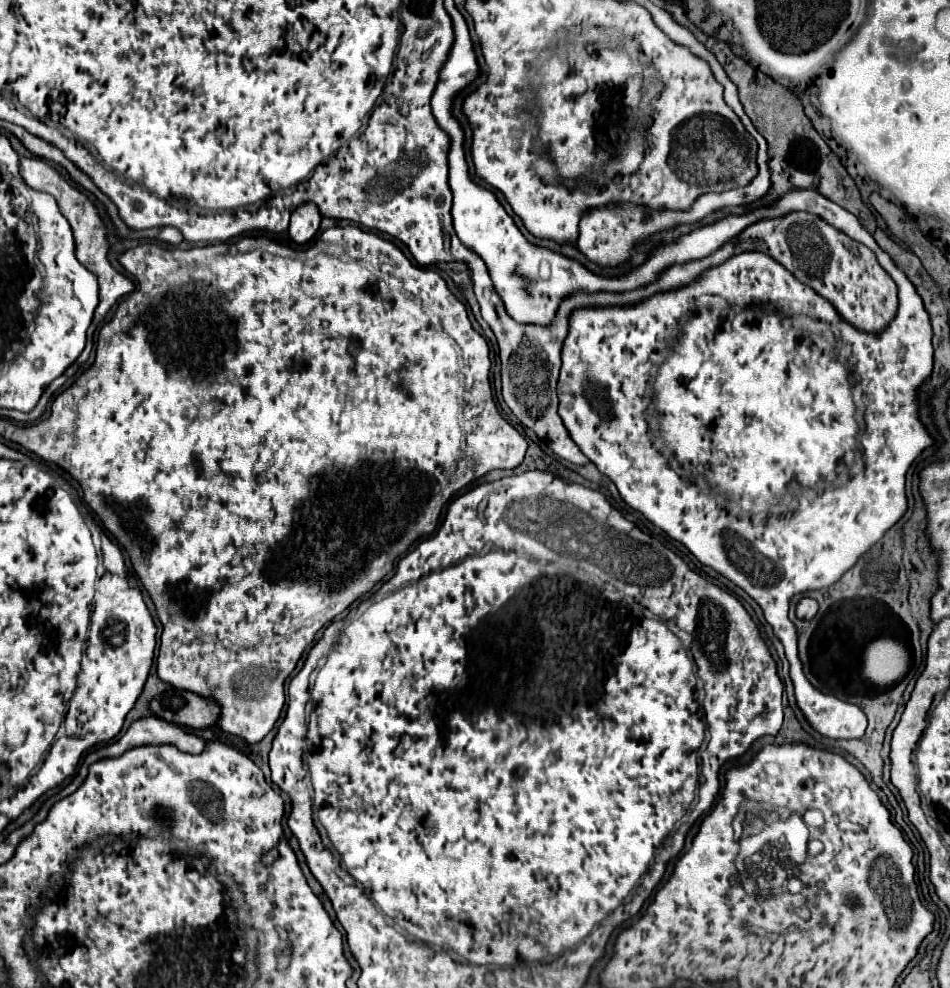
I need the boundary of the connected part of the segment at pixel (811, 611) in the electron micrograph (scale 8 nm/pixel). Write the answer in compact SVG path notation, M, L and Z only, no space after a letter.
M803 598L799 604L797 604L797 618L801 620L811 620L819 610L819 604L813 600L813 598Z

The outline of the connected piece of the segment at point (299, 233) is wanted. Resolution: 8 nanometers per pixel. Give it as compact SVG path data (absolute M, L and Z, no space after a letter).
M311 202L301 204L299 208L293 210L291 214L291 226L289 226L289 236L297 244L309 242L319 230L321 224L321 214L319 208Z

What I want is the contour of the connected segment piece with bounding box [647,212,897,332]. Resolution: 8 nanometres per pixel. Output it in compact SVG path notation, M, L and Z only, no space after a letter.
M789 212L779 218L763 218L747 226L737 238L723 244L711 256L665 268L659 274L659 278L651 282L647 288L653 288L655 292L665 292L665 288L685 286L693 282L705 268L721 264L721 260L727 260L737 252L749 252L749 250L773 256L803 284L813 286L815 292L827 298L837 308L839 316L849 324L853 324L855 328L861 328L865 332L879 332L879 328L885 328L897 312L897 284L879 266L875 254L865 244L851 240L845 232L833 228L823 218L811 212Z

